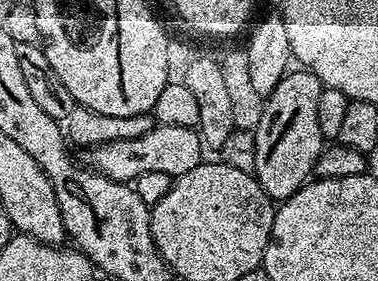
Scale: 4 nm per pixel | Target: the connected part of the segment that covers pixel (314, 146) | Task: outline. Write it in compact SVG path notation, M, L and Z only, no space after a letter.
M289 70L263 101L260 121L254 125L254 175L262 190L274 202L289 200L301 186L307 184L316 171L316 163L326 147L318 126L318 98L322 87L314 73Z

